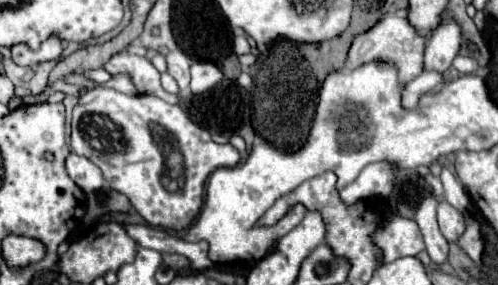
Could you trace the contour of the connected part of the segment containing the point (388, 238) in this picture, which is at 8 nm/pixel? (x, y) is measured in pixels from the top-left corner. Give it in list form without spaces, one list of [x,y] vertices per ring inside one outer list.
[[[401,216],[383,222],[375,234],[375,244],[385,252],[383,262],[393,262],[403,256],[417,256],[425,248],[417,222]]]

